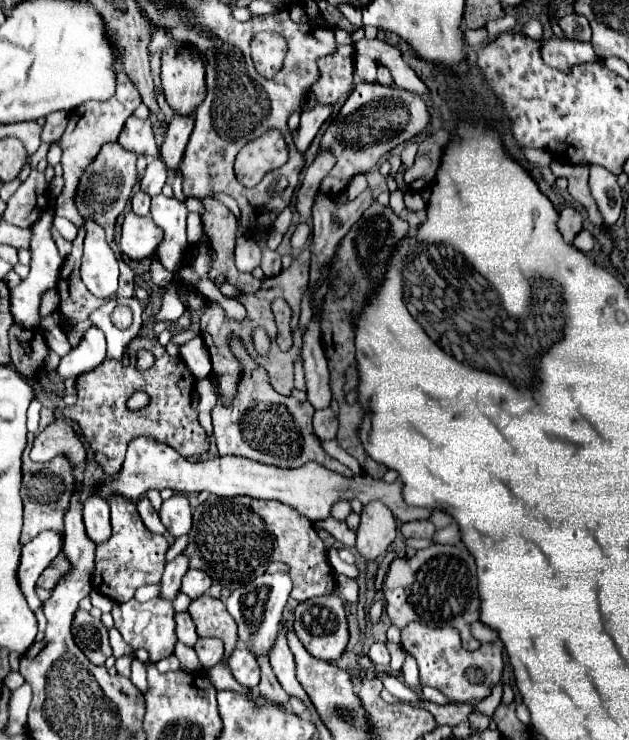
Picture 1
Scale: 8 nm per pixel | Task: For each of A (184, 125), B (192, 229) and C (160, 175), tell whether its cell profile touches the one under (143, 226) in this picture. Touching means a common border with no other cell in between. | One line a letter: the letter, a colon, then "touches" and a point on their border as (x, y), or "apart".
A: apart
B: apart
C: apart

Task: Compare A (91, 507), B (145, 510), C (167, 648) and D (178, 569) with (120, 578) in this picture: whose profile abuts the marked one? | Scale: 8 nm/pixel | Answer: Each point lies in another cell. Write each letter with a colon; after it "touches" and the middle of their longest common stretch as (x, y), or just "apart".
A: touches (109, 522)
B: touches (144, 522)
C: touches (124, 602)
D: touches (162, 573)

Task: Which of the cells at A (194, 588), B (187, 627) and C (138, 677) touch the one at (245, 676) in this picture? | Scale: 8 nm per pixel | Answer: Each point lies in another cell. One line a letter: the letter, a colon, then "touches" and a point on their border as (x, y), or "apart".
A: apart
B: apart
C: apart

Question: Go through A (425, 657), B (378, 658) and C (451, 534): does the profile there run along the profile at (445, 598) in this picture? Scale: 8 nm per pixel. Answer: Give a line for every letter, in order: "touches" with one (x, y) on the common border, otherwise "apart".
A: touches (443, 627)
B: apart
C: touches (447, 544)

